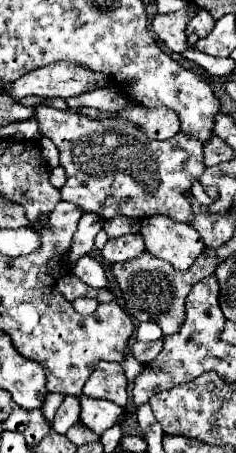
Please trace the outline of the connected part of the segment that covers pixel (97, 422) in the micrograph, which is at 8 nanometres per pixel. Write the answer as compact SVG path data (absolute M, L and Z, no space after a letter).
M85 394L77 396L77 400L81 404L81 422L95 434L101 436L107 428L121 422L121 416L123 416L121 406L109 400L93 400L93 398L87 398Z

